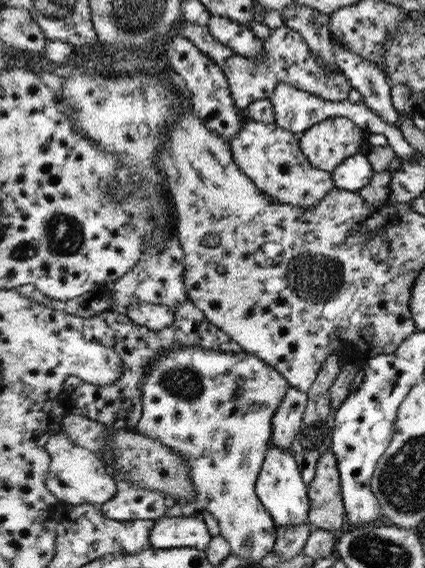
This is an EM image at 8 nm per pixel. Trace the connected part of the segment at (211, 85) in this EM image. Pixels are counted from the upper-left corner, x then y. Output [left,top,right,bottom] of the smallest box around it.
[164,33,242,142]

